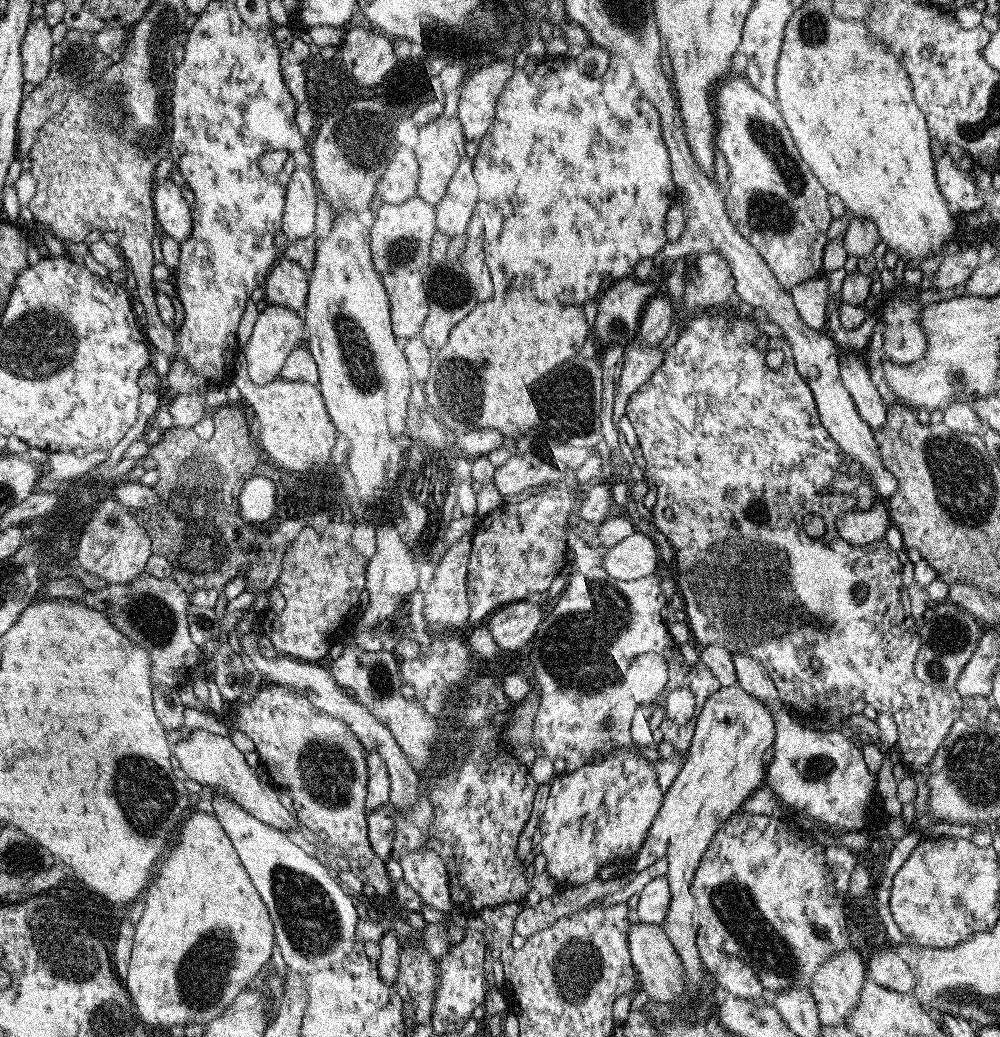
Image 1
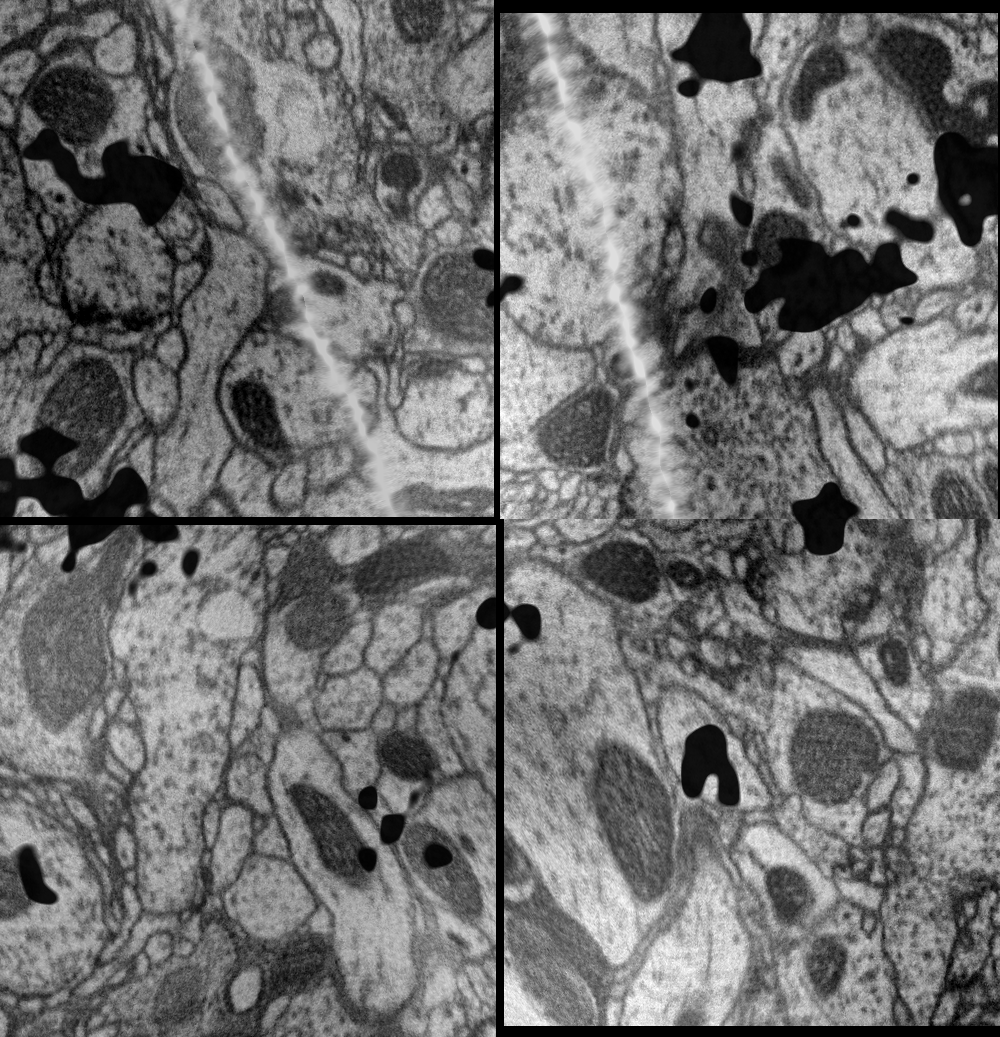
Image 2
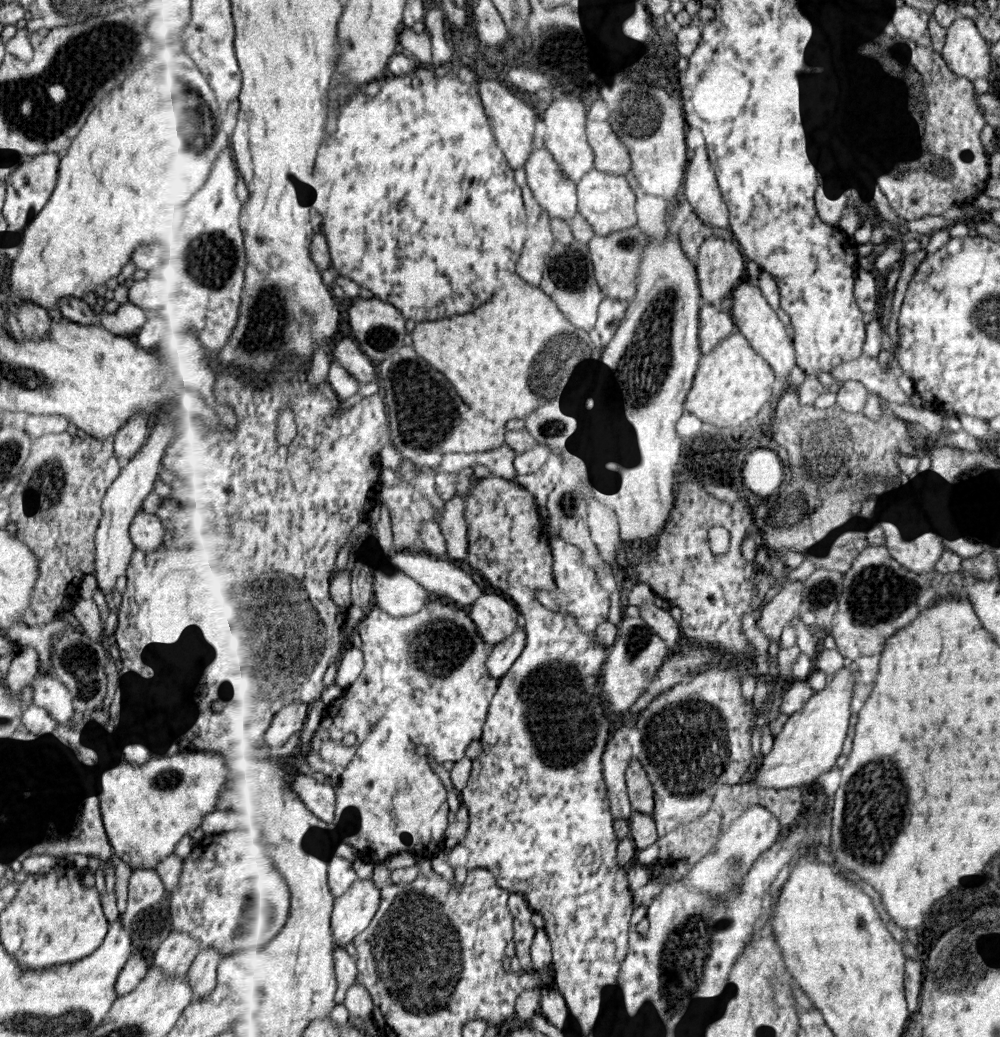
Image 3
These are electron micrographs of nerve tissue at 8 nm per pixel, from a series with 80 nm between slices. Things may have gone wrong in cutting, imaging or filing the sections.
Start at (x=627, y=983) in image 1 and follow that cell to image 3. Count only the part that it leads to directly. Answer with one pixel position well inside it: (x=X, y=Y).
(x=432, y=959)

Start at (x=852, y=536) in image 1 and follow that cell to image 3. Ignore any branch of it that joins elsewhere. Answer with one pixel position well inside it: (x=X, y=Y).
(x=145, y=532)

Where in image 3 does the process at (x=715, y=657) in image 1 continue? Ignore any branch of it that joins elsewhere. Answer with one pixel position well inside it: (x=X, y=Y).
(x=289, y=720)

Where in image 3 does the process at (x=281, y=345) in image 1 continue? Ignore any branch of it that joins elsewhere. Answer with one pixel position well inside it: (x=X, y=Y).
(x=758, y=324)

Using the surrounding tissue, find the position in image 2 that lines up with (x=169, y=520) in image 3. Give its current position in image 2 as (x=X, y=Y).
(x=300, y=31)

